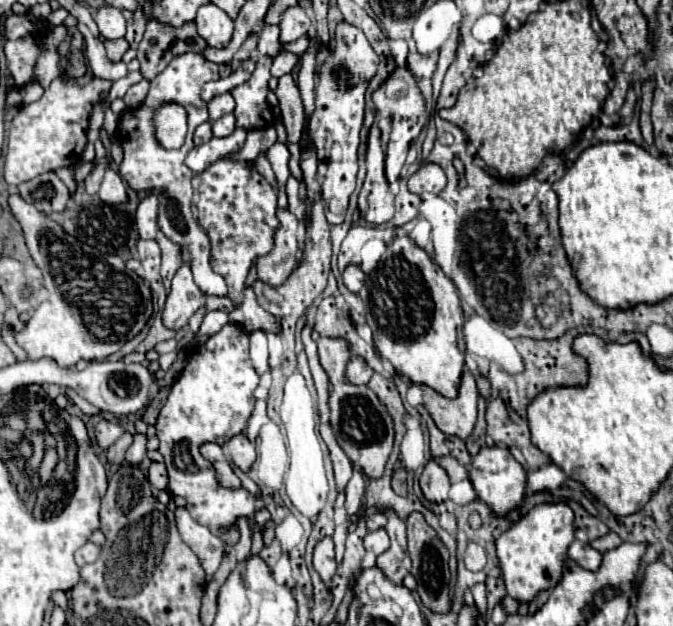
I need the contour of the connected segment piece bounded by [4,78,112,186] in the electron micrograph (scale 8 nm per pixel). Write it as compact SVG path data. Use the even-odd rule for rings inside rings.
M56 78L50 88L44 90L44 96L38 102L20 106L10 126L4 180L10 186L18 186L42 172L76 164L82 158L86 146L86 130L92 104L98 102L100 94L108 92L110 88L112 82L100 78L92 78L86 86L80 86L76 80L62 82L60 78Z

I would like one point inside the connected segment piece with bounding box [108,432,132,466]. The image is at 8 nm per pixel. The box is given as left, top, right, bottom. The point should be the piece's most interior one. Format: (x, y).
(116, 452)

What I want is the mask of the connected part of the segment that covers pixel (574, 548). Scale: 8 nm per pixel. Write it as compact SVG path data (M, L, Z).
M574 540L574 542L570 544L568 556L570 556L576 564L580 564L582 568L586 568L586 570L598 570L598 566L600 566L600 562L602 562L602 554L596 552L590 544L584 544L584 542L580 542L580 540Z

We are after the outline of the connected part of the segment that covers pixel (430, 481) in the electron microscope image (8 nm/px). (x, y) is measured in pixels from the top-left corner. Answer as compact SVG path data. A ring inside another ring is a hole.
M430 460L420 476L420 488L424 496L432 502L444 502L448 498L448 488L450 488L450 478L442 466L438 466L436 460Z

